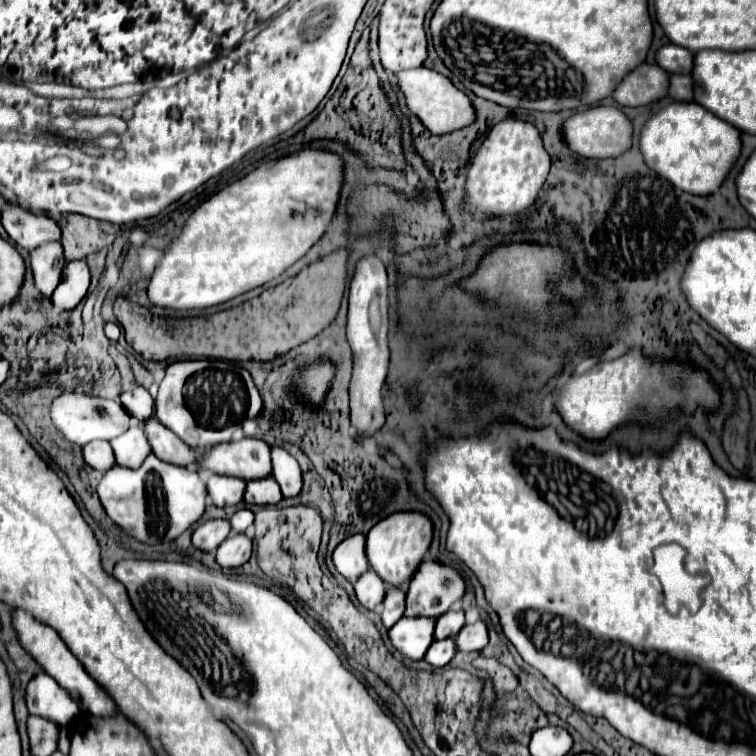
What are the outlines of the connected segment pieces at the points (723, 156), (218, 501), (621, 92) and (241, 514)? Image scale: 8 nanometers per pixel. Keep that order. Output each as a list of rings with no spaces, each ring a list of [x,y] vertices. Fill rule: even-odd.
[[[671,103],[643,127],[641,151],[645,163],[677,189],[693,195],[713,195],[741,155],[741,131],[699,103]]]
[[[211,475],[207,481],[209,497],[217,507],[225,505],[237,505],[243,501],[245,493],[245,481],[237,477],[225,477],[225,475]]]
[[[643,63],[631,71],[615,89],[613,99],[623,107],[641,107],[667,97],[669,73],[653,63]]]
[[[239,509],[233,517],[231,517],[231,529],[235,533],[245,533],[249,527],[253,525],[253,513],[249,509]]]

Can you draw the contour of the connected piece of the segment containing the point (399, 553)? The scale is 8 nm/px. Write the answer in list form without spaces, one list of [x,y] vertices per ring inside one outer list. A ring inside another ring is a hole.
[[[417,511],[393,513],[385,517],[385,521],[379,521],[367,535],[367,559],[371,569],[385,583],[399,587],[413,577],[419,563],[423,561],[423,555],[429,551],[431,541],[433,541],[433,523],[427,515]]]

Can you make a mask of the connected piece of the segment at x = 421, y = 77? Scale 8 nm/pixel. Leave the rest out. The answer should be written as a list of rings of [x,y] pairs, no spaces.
[[[427,67],[401,71],[401,73],[397,73],[397,77],[399,77],[399,89],[405,95],[409,109],[421,119],[421,123],[433,135],[447,135],[447,133],[453,133],[457,129],[463,129],[467,125],[475,123],[477,111],[475,111],[471,99],[461,89],[457,89],[449,77],[445,77],[433,69],[427,69]]]

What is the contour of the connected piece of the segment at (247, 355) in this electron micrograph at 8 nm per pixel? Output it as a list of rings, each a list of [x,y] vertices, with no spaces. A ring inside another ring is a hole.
[[[335,251],[333,259],[319,259],[319,265],[305,267],[299,275],[283,281],[279,287],[267,289],[263,295],[245,301],[239,307],[213,313],[207,317],[161,317],[147,311],[139,303],[133,303],[125,295],[119,295],[113,303],[117,321],[125,331],[127,343],[143,357],[151,361],[167,361],[173,357],[217,357],[229,361],[269,361],[279,353],[285,353],[325,329],[339,311],[345,279],[347,279],[349,251]],[[245,321],[245,325],[233,325]]]

